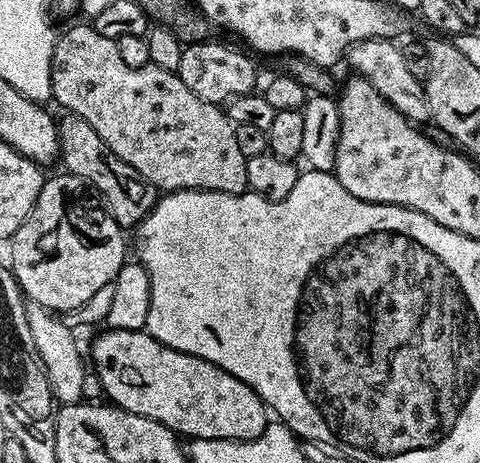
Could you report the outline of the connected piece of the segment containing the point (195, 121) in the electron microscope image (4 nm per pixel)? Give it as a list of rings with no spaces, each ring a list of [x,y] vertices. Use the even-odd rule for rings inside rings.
[[[90,24],[72,26],[65,34],[61,33],[57,37],[52,53],[52,98],[54,102],[61,106],[61,111],[76,114],[82,120],[86,120],[86,124],[90,124],[90,128],[94,128],[94,132],[98,132],[98,136],[106,144],[106,148],[110,148],[110,152],[114,152],[114,156],[118,156],[118,160],[126,160],[126,164],[130,164],[133,174],[145,178],[151,186],[156,187],[157,191],[213,190],[214,192],[226,192],[227,194],[243,194],[248,190],[248,177],[246,176],[248,159],[242,156],[242,151],[238,148],[238,140],[234,136],[236,127],[233,126],[227,113],[217,103],[207,102],[198,96],[194,96],[194,92],[190,92],[190,88],[186,88],[186,84],[182,84],[179,74],[174,70],[158,68],[151,64],[142,68],[129,68],[122,61],[122,55],[118,53],[116,39],[110,36],[102,36]]]

